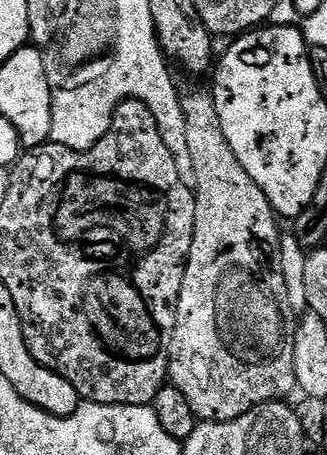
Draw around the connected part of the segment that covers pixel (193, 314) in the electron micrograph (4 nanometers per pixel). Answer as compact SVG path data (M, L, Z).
M193 89L190 93L187 91L181 93L181 106L183 107L183 115L187 119L187 148L191 151L191 163L195 167L195 183L191 186L197 202L195 203L195 231L191 239L191 251L189 259L185 263L185 274L183 275L183 287L179 291L179 299L177 300L177 322L175 323L175 331L173 332L173 342L169 348L169 375L168 380L179 391L183 391L187 403L191 403L191 411L197 416L198 422L206 421L230 421L231 419L239 419L239 415L243 415L247 411L251 411L257 405L263 405L266 401L285 401L289 399L292 393L297 389L297 380L295 379L295 335L297 334L298 318L291 311L291 303L287 303L287 283L283 279L283 263L281 262L281 238L282 230L277 230L279 218L274 213L271 203L267 199L267 195L263 195L263 191L251 179L251 175L247 175L247 171L243 171L243 167L239 163L239 159L235 159L235 151L231 151L231 143L227 143L227 135L223 135L223 127L219 123L219 111L215 111L215 103L213 102L212 92L201 89Z

